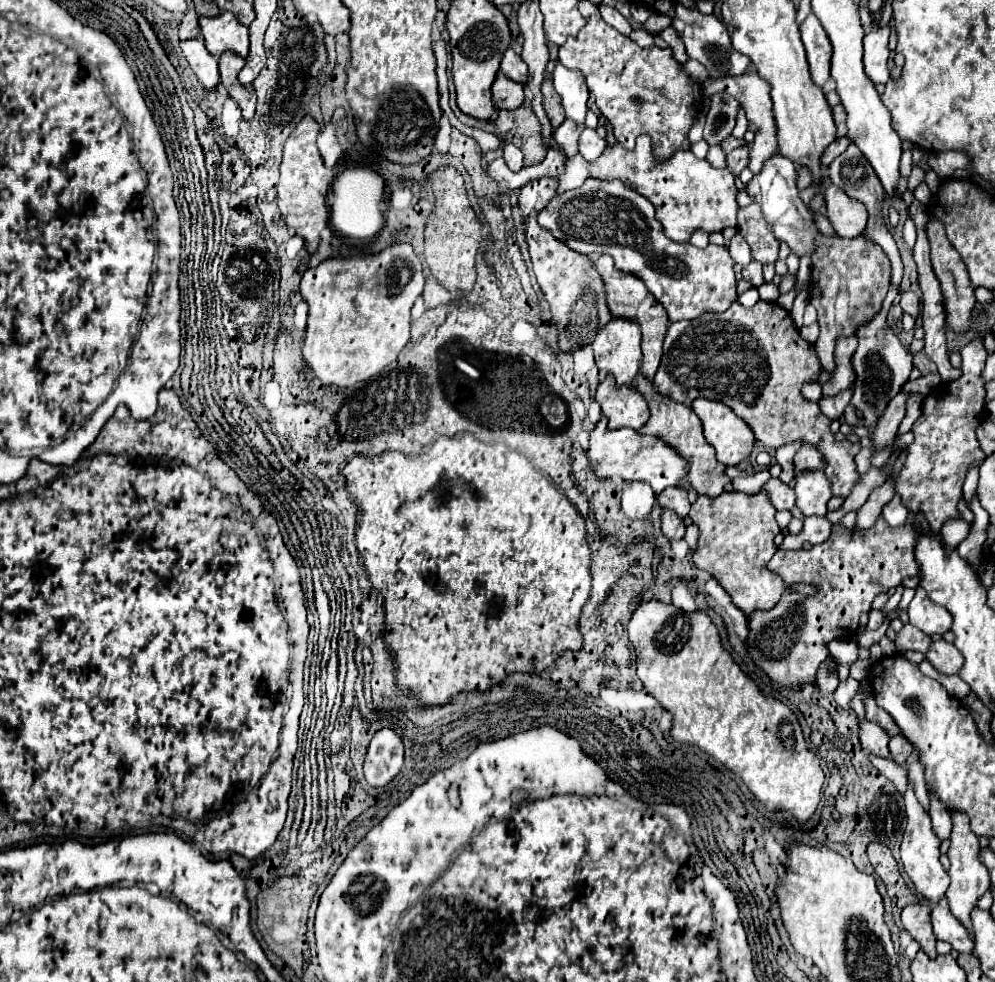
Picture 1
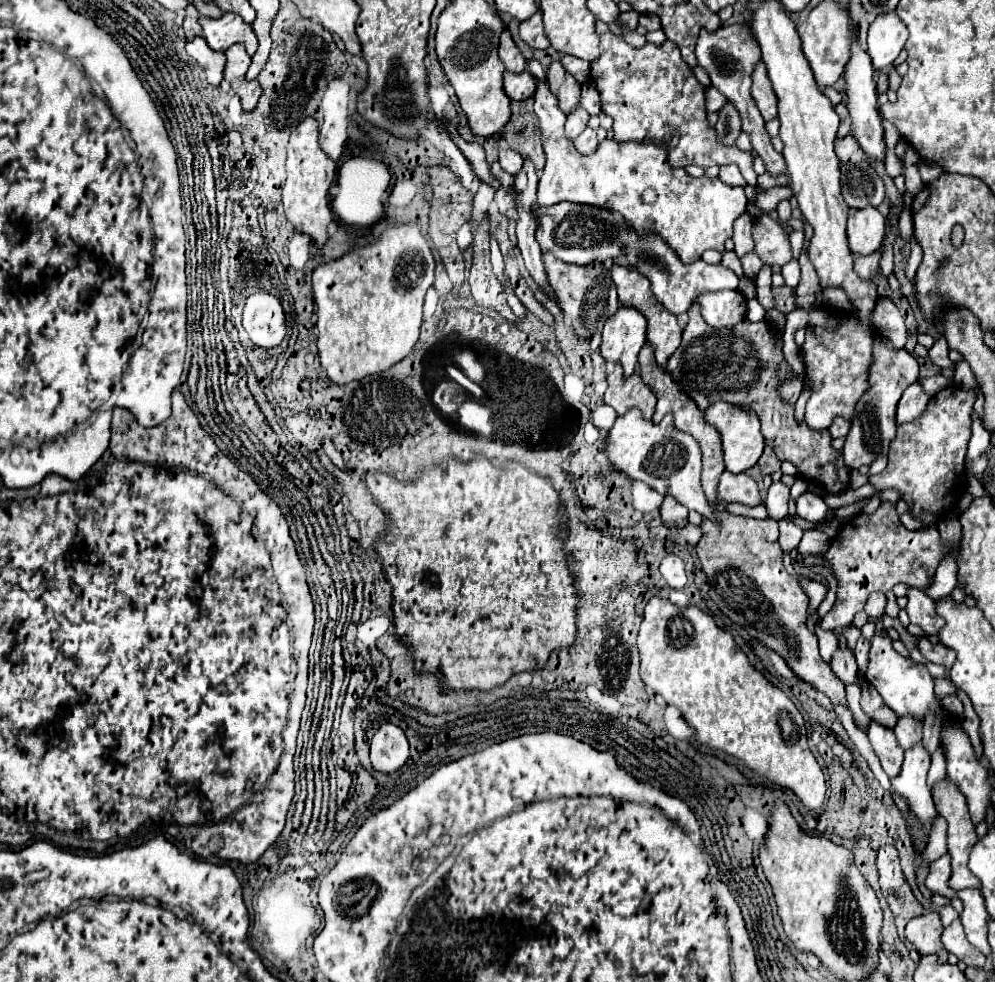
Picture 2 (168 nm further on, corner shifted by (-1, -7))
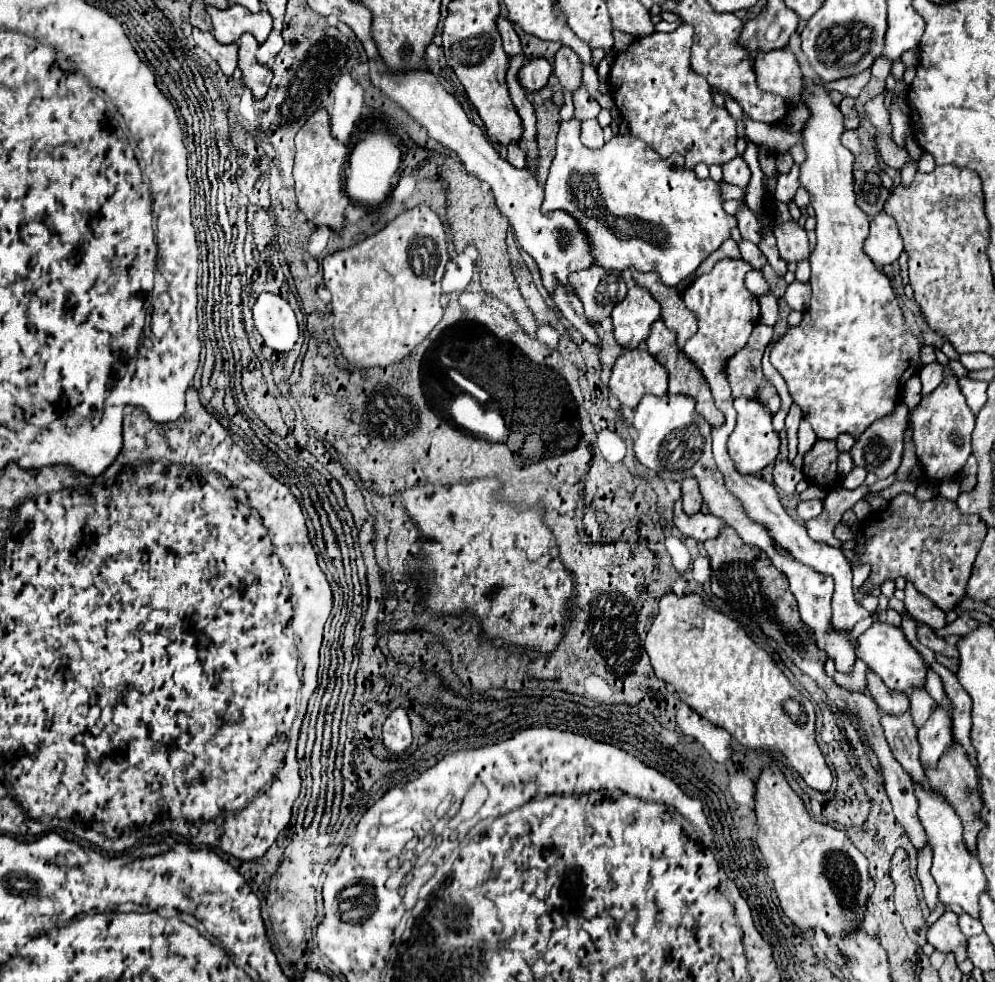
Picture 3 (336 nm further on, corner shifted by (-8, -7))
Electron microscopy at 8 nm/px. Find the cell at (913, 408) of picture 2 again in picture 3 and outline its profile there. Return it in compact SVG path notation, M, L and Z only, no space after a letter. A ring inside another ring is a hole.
M933 362L933 364L923 366L921 372L919 372L919 378L921 378L921 384L923 384L921 394L929 396L941 384L941 380L943 380L943 368L941 368L941 364Z

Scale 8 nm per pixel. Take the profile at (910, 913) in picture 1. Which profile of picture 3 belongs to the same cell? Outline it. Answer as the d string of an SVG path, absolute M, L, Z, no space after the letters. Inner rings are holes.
M945 910L945 914L935 924L929 926L927 942L939 952L945 952L945 954L953 952L957 964L967 958L967 952L965 952L967 938L959 930L957 914L953 914L951 910Z

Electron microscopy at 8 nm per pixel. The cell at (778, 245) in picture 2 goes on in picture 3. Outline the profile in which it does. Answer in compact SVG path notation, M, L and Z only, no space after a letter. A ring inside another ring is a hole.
M783 222L773 228L779 254L785 262L799 262L809 258L809 242L805 230L797 222Z

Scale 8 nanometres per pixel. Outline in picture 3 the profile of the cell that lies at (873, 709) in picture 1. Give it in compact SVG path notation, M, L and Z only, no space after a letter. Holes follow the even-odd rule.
M871 670L867 674L867 690L883 714L901 716L903 712L909 710L909 698L901 696L897 692L889 692L889 688L883 684L883 680Z

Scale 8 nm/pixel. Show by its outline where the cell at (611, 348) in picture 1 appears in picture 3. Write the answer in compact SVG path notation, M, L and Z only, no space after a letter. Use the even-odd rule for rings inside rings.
M633 286L625 300L613 308L613 334L621 348L635 350L643 344L649 334L653 322L659 320L659 304L645 292L645 288Z

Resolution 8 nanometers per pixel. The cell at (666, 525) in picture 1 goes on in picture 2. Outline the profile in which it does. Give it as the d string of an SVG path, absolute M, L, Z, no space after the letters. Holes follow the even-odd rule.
M666 496L660 508L662 520L668 528L682 528L688 524L688 508L682 506L678 500L674 500L674 496Z

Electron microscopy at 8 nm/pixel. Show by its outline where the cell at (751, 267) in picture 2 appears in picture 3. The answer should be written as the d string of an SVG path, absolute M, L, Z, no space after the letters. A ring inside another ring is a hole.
M741 242L739 244L739 250L741 250L741 256L743 256L743 260L745 262L749 262L755 270L763 270L765 268L765 264L767 264L767 258L761 254L761 250L755 246L755 244L751 244L751 242Z

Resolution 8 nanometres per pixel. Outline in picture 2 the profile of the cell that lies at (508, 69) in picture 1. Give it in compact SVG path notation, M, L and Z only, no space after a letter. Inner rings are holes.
M504 28L502 34L500 34L500 48L498 48L498 54L500 54L500 60L504 62L506 70L510 72L524 72L524 56L522 52L516 48L510 32Z

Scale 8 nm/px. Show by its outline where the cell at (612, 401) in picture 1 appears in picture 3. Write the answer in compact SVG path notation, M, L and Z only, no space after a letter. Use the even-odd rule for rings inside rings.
M645 348L623 352L613 366L609 390L621 408L633 410L645 394L667 394L667 372L647 354Z

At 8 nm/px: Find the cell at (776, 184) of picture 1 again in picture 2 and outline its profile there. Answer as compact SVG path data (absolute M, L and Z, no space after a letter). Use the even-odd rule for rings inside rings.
M732 24L732 26L722 26L720 30L716 30L714 34L702 30L698 36L698 44L696 44L696 58L700 62L700 66L708 72L712 86L718 88L738 110L740 118L742 118L742 130L750 136L752 148L756 150L756 154L764 160L766 170L770 174L782 174L786 172L786 164L784 158L772 148L770 136L764 128L764 118L758 112L752 96L750 96L750 74L756 66L756 62L760 60L760 48L758 44L754 44L754 36L750 32L748 24Z

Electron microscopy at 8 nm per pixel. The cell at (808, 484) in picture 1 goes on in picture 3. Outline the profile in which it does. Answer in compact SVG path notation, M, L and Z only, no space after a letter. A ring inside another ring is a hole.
M813 498L813 500L807 500L807 502L799 502L797 506L797 514L803 518L803 520L811 520L815 516L819 516L823 510L823 502Z

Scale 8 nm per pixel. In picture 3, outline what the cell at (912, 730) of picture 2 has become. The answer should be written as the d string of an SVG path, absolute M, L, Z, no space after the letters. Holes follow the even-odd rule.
M923 688L921 692L913 692L913 696L909 696L909 700L911 700L909 712L911 712L911 716L913 716L913 724L915 724L917 728L921 728L921 726L927 722L927 718L931 716L931 712L935 710L935 702L933 702L933 698L925 692L925 688Z

